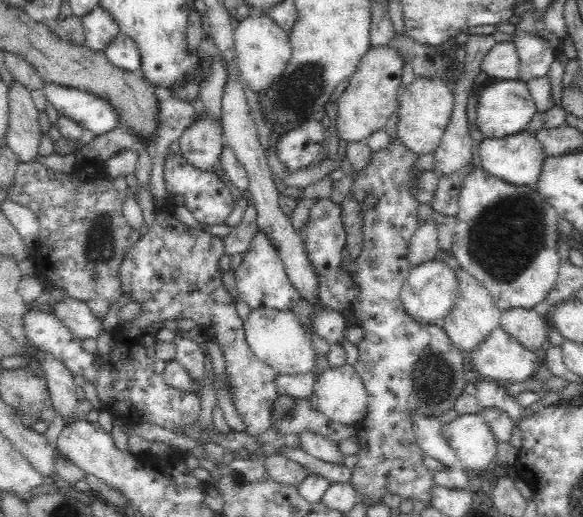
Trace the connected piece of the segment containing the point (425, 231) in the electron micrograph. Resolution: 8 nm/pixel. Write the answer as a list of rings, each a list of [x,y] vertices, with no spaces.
[[[424,219],[418,225],[414,236],[409,242],[409,262],[411,266],[418,266],[422,262],[434,260],[440,246],[438,242],[438,223],[434,220]]]

